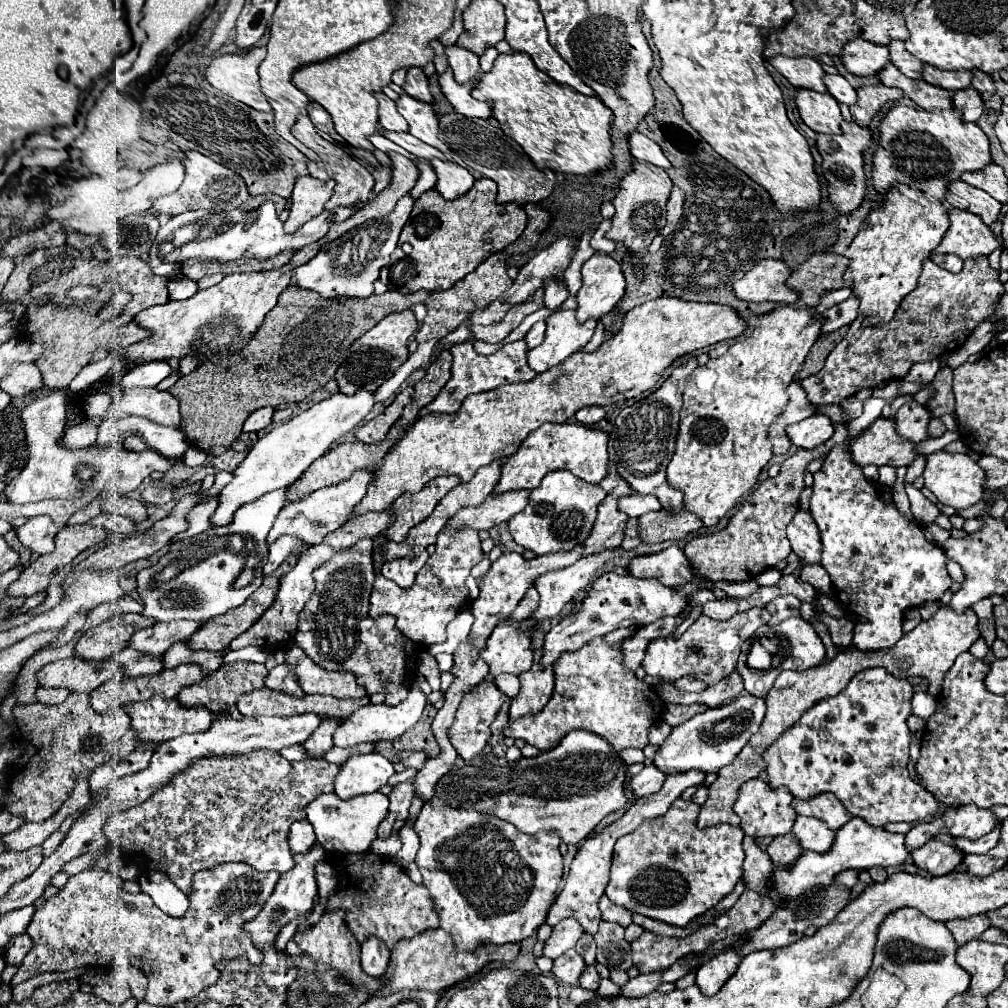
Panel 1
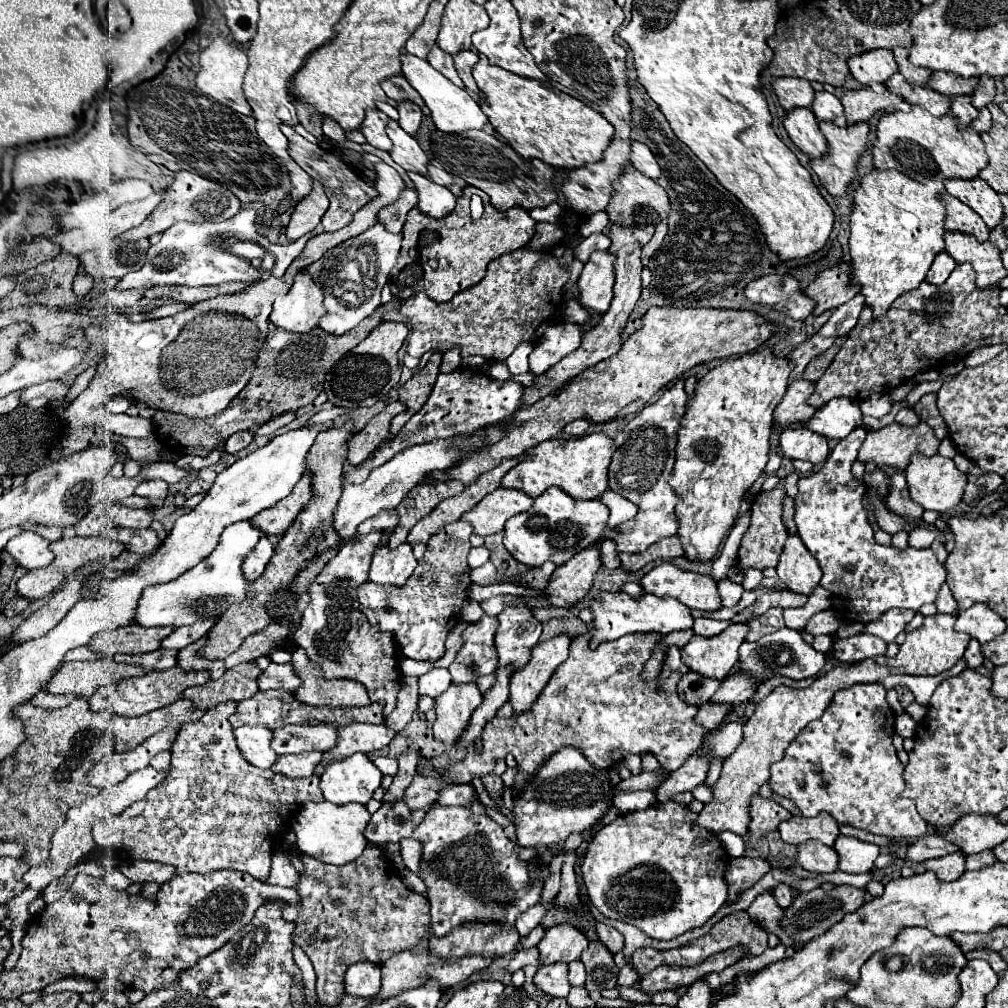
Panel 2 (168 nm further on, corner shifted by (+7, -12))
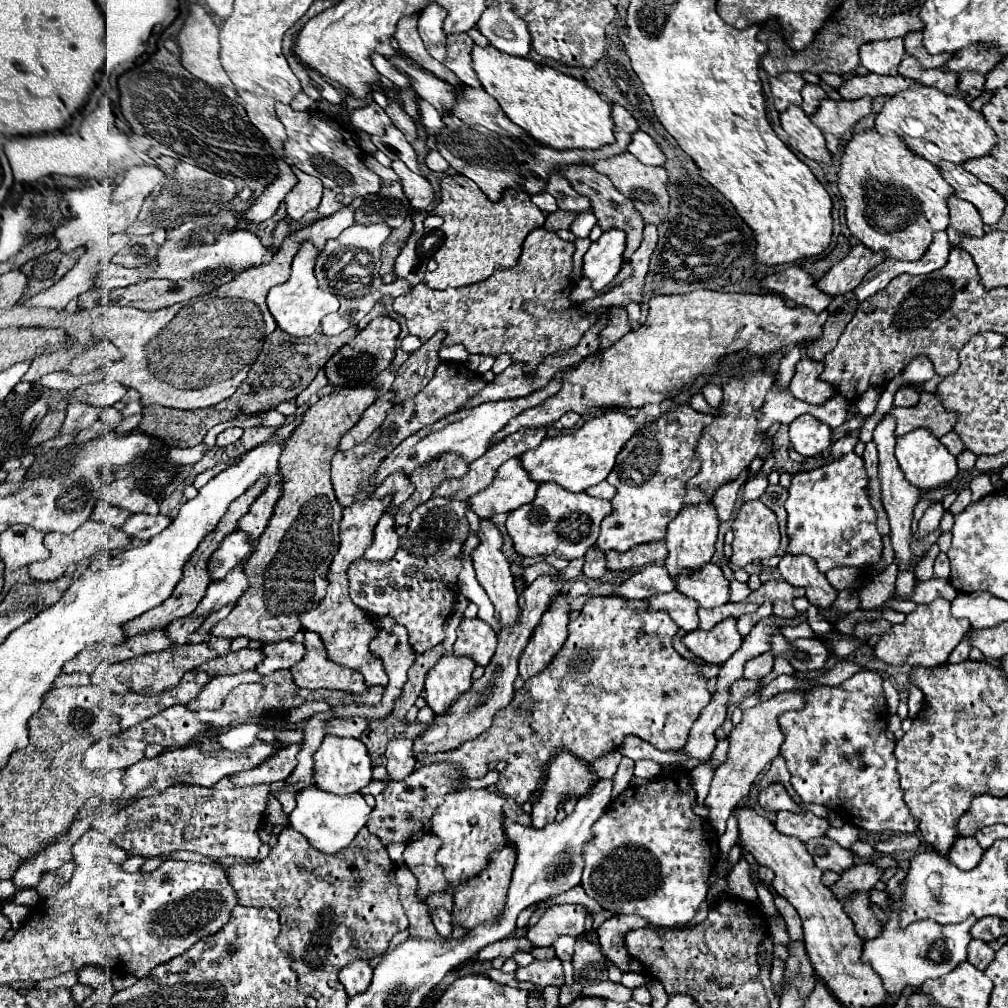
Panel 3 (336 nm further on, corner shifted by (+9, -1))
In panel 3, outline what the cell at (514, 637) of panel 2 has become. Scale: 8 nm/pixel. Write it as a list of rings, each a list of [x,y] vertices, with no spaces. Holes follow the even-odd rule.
[[[480,519],[480,529],[478,529],[478,547],[472,551],[472,559],[474,559],[474,569],[476,569],[476,579],[482,585],[482,589],[486,591],[488,599],[492,601],[494,609],[496,609],[496,619],[500,621],[502,627],[506,625],[516,625],[518,623],[518,615],[520,615],[520,607],[518,607],[518,595],[514,589],[514,577],[510,571],[510,563],[506,559],[506,555],[502,553],[502,533],[496,529],[496,525],[492,525],[490,519]]]

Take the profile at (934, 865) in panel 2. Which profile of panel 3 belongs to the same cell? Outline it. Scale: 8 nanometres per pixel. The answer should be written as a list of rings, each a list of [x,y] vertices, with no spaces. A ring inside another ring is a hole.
[[[958,837],[948,853],[948,861],[960,869],[974,869],[982,859],[984,849],[972,837]]]

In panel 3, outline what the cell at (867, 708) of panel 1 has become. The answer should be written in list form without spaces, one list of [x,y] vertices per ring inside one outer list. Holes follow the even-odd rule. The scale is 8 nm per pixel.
[[[874,671],[854,673],[850,679],[836,687],[812,687],[806,691],[806,705],[800,711],[786,711],[778,717],[780,729],[784,733],[784,743],[780,747],[790,771],[790,783],[800,795],[802,803],[818,803],[838,813],[844,823],[858,829],[882,833],[902,833],[912,835],[918,829],[918,821],[910,815],[896,773],[894,741],[886,737],[886,699],[882,693],[882,677]]]

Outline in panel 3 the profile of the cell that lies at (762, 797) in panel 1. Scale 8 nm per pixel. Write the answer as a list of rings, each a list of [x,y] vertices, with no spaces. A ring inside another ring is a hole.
[[[772,783],[768,787],[764,787],[758,795],[758,803],[762,809],[766,811],[804,811],[784,789],[784,785],[780,783]]]

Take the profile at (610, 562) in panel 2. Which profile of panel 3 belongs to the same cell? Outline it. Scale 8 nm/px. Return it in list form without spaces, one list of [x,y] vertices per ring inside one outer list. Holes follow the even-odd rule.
[[[598,547],[588,549],[588,553],[586,553],[586,563],[584,563],[582,573],[584,573],[588,579],[600,579],[600,577],[606,573],[604,553],[602,553]]]

